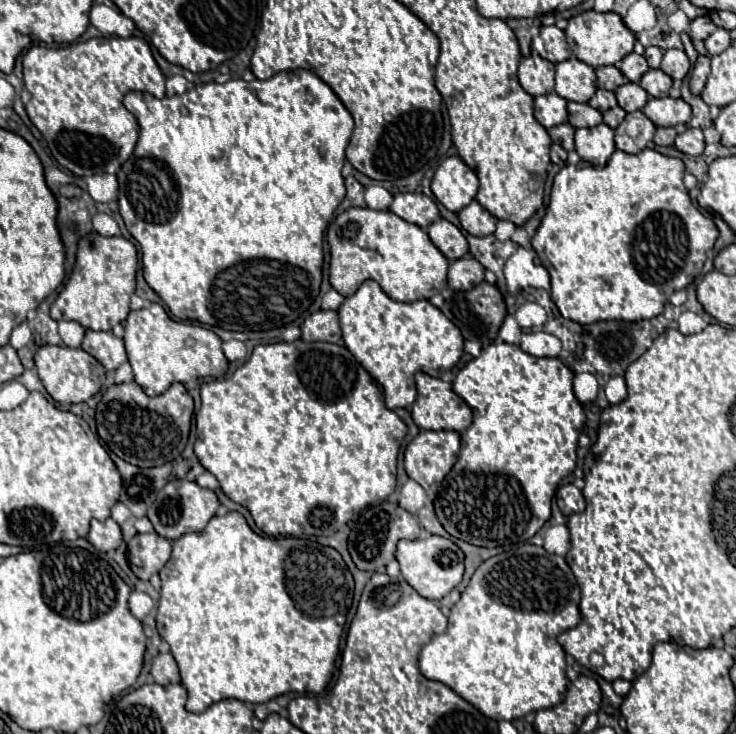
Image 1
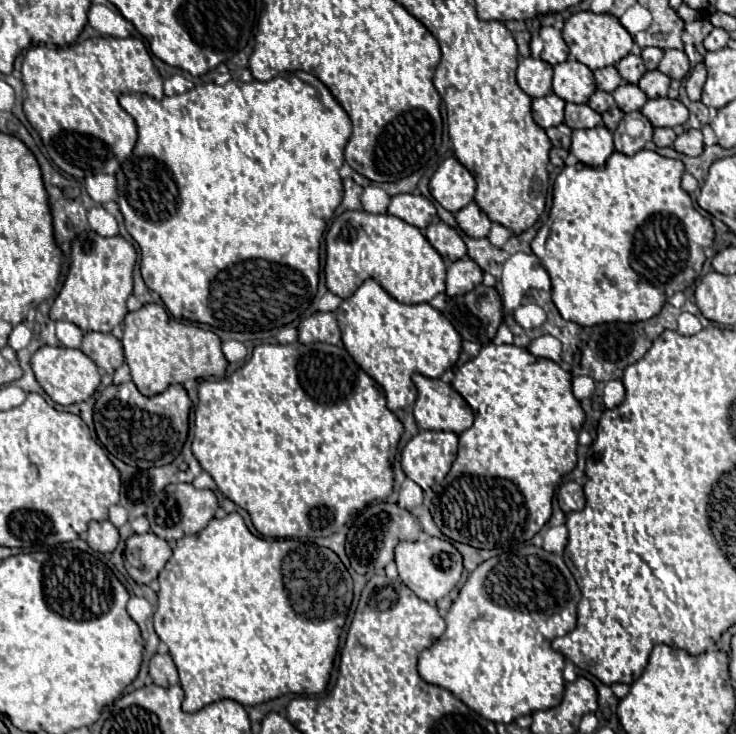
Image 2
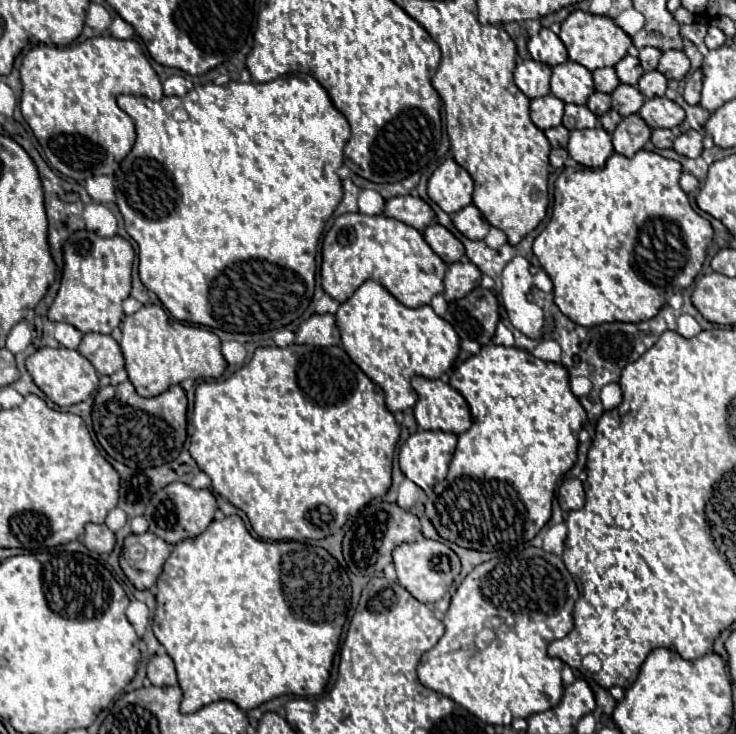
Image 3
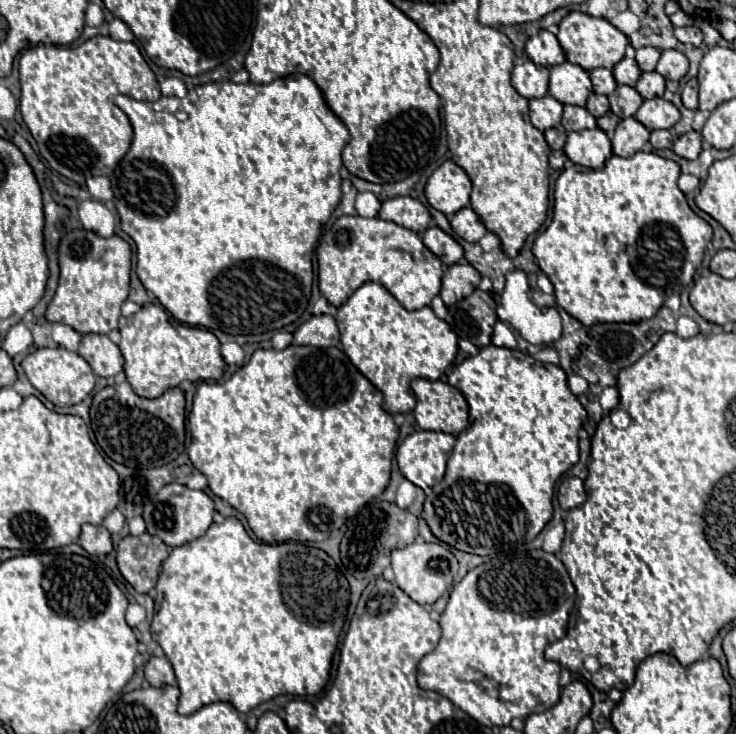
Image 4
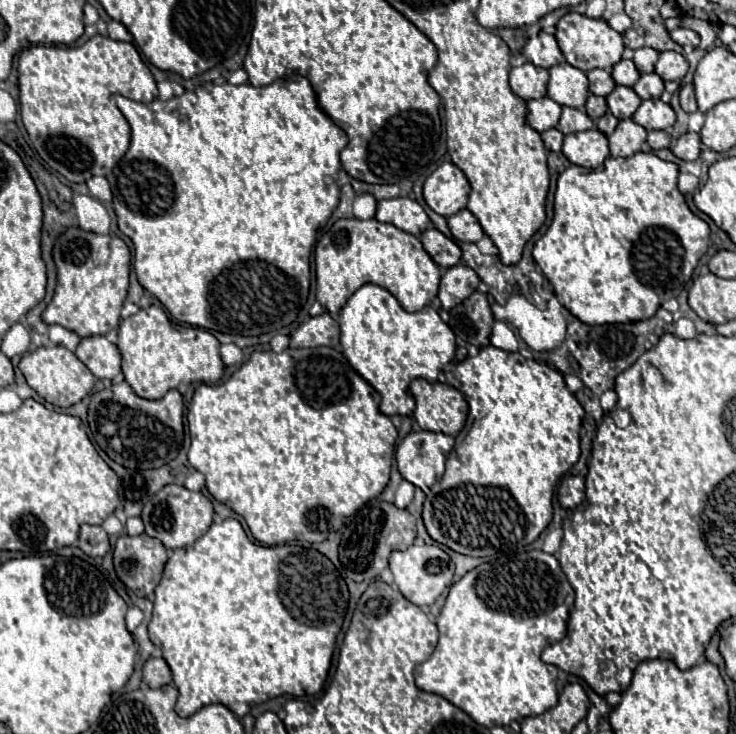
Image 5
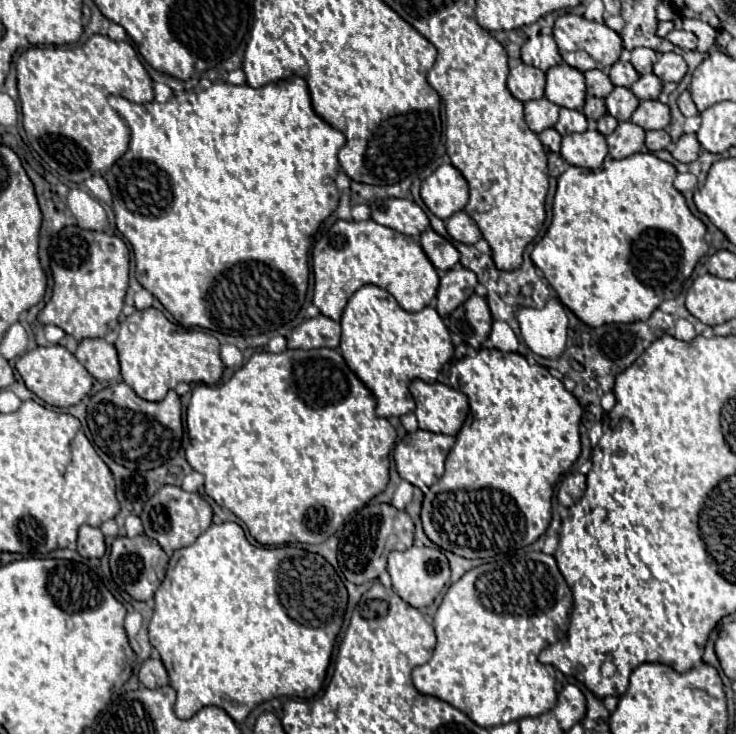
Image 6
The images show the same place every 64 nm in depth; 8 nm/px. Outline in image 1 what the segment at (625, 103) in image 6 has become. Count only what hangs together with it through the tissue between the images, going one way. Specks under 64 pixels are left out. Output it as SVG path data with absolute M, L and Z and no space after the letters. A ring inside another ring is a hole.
M626 82L616 90L616 100L626 112L634 112L644 108L644 104L648 102L648 92L640 84Z

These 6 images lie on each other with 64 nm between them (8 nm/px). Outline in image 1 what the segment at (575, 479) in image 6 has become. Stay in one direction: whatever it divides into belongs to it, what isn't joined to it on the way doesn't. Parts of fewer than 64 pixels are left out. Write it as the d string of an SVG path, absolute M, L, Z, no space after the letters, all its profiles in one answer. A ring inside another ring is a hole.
M574 484L560 486L558 492L556 492L556 502L558 502L558 508L562 510L564 516L570 516L570 514L582 512L582 510L586 508L584 496L582 496L582 492L580 492Z

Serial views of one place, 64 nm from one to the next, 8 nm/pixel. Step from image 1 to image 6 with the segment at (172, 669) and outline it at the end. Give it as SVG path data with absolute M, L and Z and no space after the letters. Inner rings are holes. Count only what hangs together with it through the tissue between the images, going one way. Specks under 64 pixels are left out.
M148 658L140 666L140 682L146 688L160 688L168 684L168 672L160 660Z

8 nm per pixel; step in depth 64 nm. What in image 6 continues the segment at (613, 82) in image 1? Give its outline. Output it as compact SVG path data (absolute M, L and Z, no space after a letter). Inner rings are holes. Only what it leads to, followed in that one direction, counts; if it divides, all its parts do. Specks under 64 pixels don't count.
M588 70L584 72L584 76L586 76L586 86L588 86L590 96L606 98L614 90L614 84L610 82L608 74L602 70Z

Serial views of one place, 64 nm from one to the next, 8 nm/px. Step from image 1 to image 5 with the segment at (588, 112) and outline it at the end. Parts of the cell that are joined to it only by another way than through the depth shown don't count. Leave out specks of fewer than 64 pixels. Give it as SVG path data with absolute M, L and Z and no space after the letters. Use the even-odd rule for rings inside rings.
M562 108L562 118L560 118L560 132L562 134L572 134L572 132L580 132L580 130L590 130L594 126L592 118L578 108Z

